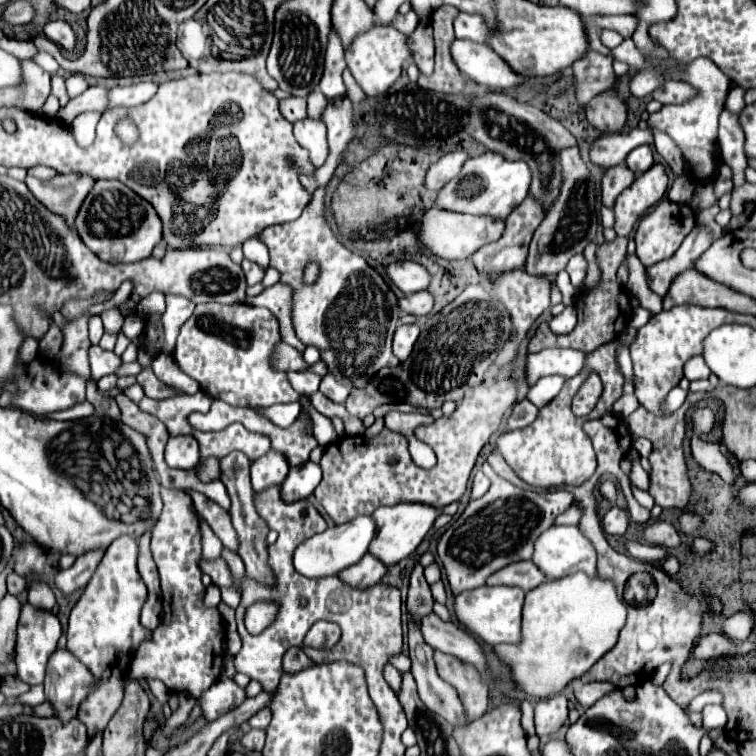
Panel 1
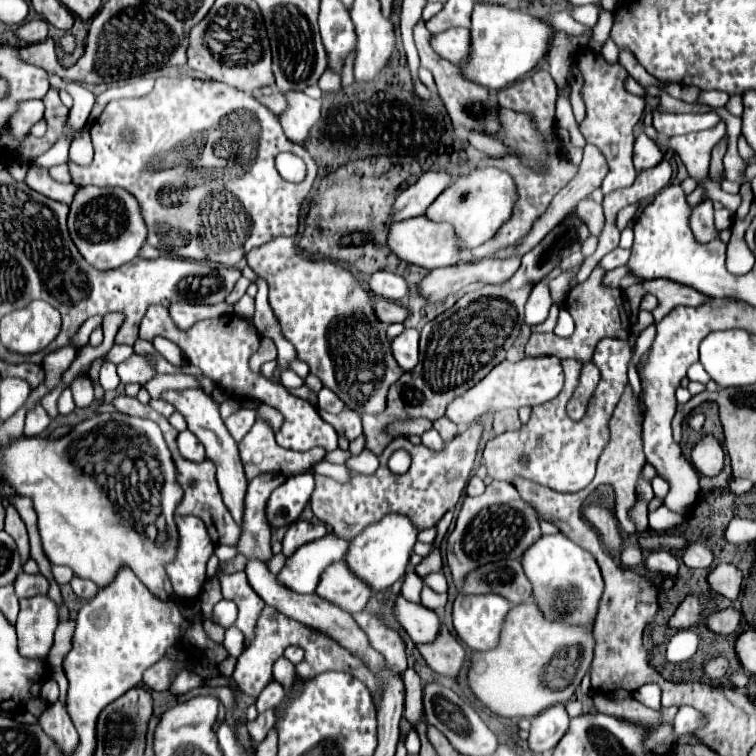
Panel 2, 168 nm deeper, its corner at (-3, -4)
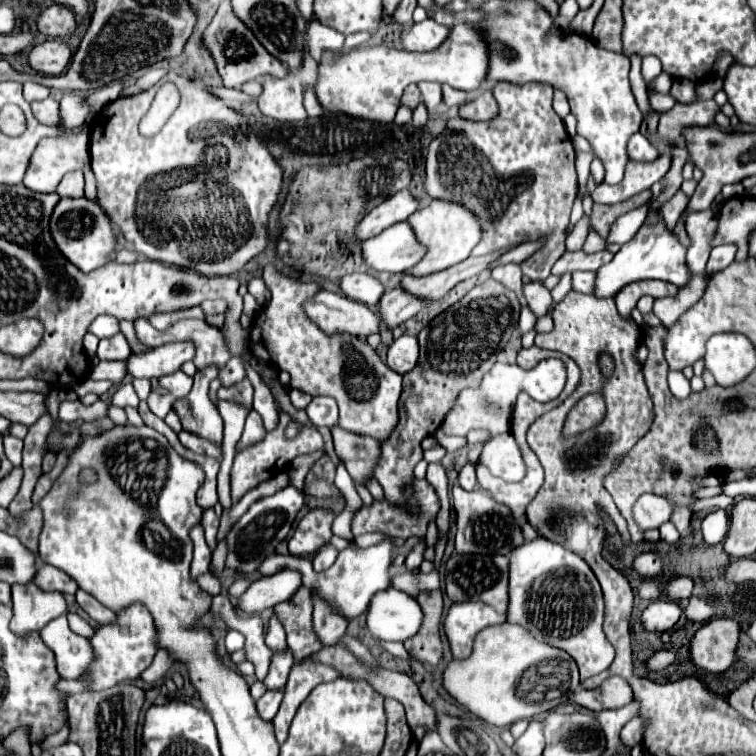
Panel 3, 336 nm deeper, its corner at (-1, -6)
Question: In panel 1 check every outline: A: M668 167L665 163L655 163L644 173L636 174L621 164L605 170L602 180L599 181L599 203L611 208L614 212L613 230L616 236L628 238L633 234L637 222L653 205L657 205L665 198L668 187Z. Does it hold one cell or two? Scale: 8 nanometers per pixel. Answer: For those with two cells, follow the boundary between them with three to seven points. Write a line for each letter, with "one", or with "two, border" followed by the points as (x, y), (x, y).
A: two, border (638, 175), (614, 199), (612, 208)

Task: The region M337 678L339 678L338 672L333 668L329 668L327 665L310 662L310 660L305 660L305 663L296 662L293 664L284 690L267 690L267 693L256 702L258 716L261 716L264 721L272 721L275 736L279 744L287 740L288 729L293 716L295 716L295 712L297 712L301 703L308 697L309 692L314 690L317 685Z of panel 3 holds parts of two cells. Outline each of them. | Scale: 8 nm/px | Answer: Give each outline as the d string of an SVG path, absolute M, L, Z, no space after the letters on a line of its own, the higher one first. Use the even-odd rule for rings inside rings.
M305 660L305 663L293 664L279 712L273 718L275 736L279 744L287 740L290 723L298 707L305 701L311 690L317 685L339 678L335 669L316 662Z
M267 690L267 693L256 702L258 716L264 721L272 721L279 712L283 697L284 690Z

